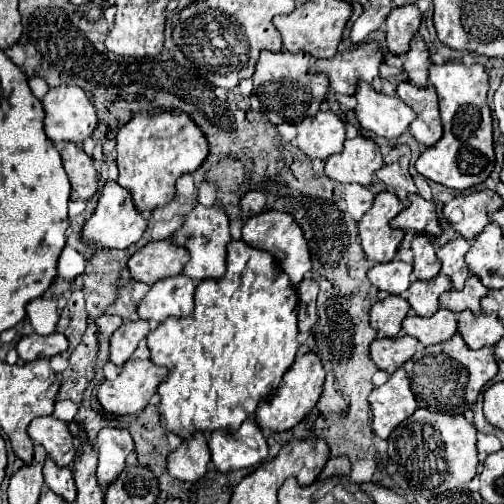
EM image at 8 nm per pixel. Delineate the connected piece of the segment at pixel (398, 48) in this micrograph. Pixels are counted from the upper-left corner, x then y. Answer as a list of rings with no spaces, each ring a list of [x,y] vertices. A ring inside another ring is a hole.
[[[417,5],[395,7],[387,17],[387,45],[395,55],[409,51],[409,43],[421,25],[421,11]]]

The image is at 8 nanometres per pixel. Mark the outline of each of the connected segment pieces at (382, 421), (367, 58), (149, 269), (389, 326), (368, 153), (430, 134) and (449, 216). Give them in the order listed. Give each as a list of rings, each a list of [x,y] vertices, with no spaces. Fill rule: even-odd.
[[[397,369],[385,385],[371,391],[369,407],[373,415],[373,433],[387,439],[391,431],[417,409],[405,369]]]
[[[365,43],[357,49],[337,53],[331,59],[317,59],[311,71],[327,73],[331,91],[355,95],[359,81],[369,83],[375,91],[383,89],[383,77],[379,73],[381,63],[383,53],[379,49],[379,43]]]
[[[169,239],[147,243],[129,259],[129,273],[133,281],[153,285],[163,277],[175,277],[183,271],[189,255],[183,247],[175,247]]]
[[[387,295],[371,307],[371,327],[385,337],[397,337],[401,331],[401,321],[407,317],[409,309],[411,307],[403,297]]]
[[[355,137],[345,141],[345,149],[339,155],[331,155],[325,161],[325,175],[339,183],[371,185],[373,173],[383,167],[383,157],[377,145],[367,137]]]
[[[401,83],[397,87],[397,95],[399,95],[399,99],[403,99],[417,113],[415,123],[411,123],[411,127],[409,127],[411,135],[427,147],[435,145],[443,135],[443,125],[441,125],[441,117],[439,117],[439,109],[437,109],[435,87],[429,85],[425,89],[419,89],[411,83]]]
[[[483,191],[461,193],[443,207],[443,215],[461,237],[475,239],[489,223],[491,209],[487,205],[489,199]]]

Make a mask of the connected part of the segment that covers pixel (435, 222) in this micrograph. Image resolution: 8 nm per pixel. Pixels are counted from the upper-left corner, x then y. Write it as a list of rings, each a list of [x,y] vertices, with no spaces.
[[[411,195],[411,205],[403,209],[393,221],[391,227],[413,231],[413,233],[427,233],[427,235],[441,235],[437,211],[433,201],[425,201],[419,195]]]

